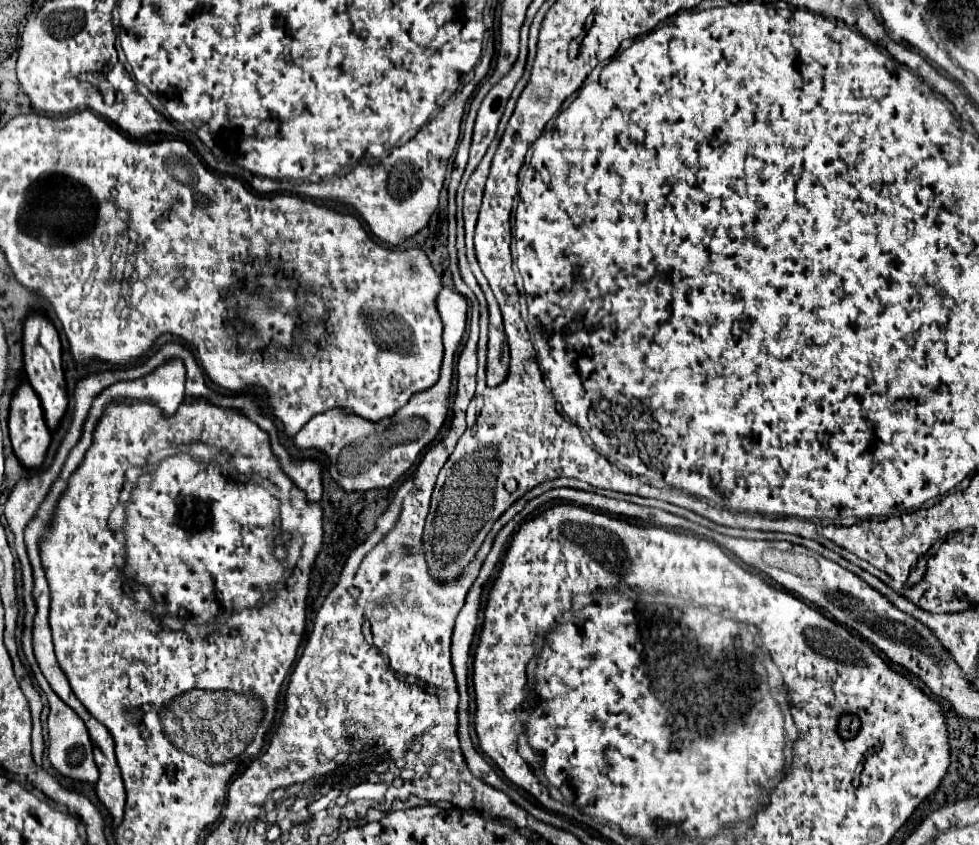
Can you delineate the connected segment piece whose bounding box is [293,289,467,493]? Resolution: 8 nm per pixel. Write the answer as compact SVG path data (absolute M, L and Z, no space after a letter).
M443 289L439 293L439 301L437 301L437 309L439 315L443 319L445 331L443 331L443 343L445 343L445 359L443 359L443 369L441 369L441 377L439 381L423 391L417 393L415 397L411 397L411 401L399 409L393 417L379 421L379 425L371 425L369 421L359 421L359 417L347 417L347 413L321 413L319 417L313 417L293 439L295 447L305 451L305 449L317 449L321 453L327 455L329 459L329 475L331 479L345 491L371 491L377 487L391 487L399 477L403 477L409 467L417 461L419 453L439 435L441 427L445 425L447 419L447 409L449 409L449 393L451 393L451 379L453 379L453 361L455 361L455 351L463 339L465 333L465 323L467 323L467 299L451 289Z

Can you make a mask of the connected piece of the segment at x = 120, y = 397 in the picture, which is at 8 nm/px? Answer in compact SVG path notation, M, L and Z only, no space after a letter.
M169 361L135 381L119 381L111 385L113 401L151 401L163 411L163 417L171 417L183 401L185 373L179 361Z

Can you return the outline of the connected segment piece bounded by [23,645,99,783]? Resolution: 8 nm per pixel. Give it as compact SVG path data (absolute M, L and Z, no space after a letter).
M23 645L23 651L25 651L25 657L41 685L41 689L45 691L47 695L47 701L49 701L49 717L47 717L47 735L49 735L49 747L47 747L47 757L51 761L51 765L63 775L63 777L69 777L73 781L83 781L83 783L95 783L97 777L99 777L99 771L97 771L97 765L93 761L93 745L89 741L89 733L83 725L83 721L77 717L77 713L73 713L73 709L69 705L65 705L55 693L53 689L49 687L47 679L43 677L39 665L37 665L37 659L35 655L31 653L31 649L27 649L27 645Z

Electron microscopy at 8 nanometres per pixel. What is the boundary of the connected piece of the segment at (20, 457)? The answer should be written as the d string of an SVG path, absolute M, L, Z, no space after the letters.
M23 379L9 413L9 435L17 461L25 469L39 469L45 461L51 433L43 421L43 409L39 397Z

